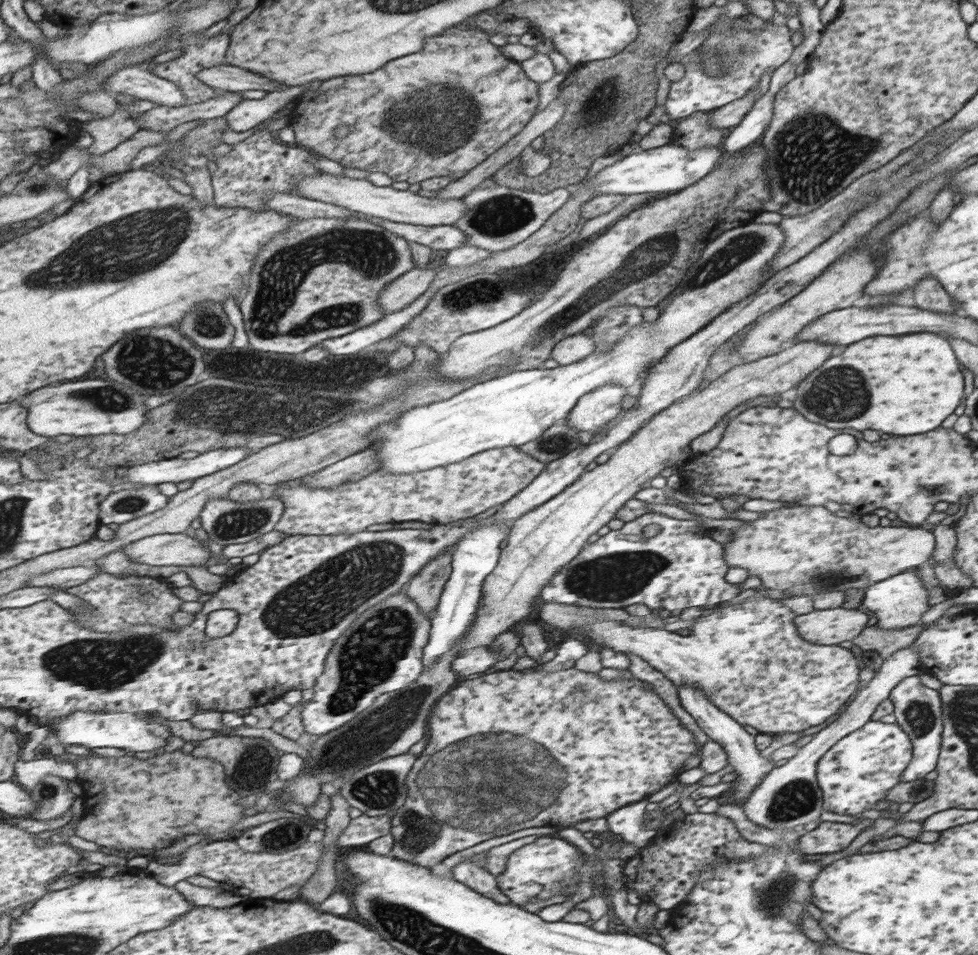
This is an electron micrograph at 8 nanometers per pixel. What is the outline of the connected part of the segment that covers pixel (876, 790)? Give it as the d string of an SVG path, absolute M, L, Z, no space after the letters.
M868 721L862 728L855 730L834 743L828 752L819 758L817 764L817 781L823 792L823 809L836 814L856 816L866 810L872 810L876 802L884 800L889 790L894 789L902 780L901 777L914 757L914 740L898 722L884 723Z

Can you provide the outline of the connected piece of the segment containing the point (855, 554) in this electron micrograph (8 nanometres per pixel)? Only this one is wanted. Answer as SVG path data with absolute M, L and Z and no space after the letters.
M784 506L762 513L761 516L752 521L746 521L745 526L734 529L734 538L724 546L724 554L726 554L726 561L728 566L738 566L738 568L744 568L748 571L750 576L758 576L761 580L761 588L770 590L782 590L789 596L817 596L821 592L834 592L850 590L850 588L867 588L872 583L884 581L890 576L895 577L896 574L912 568L914 564L920 566L922 562L926 562L930 558L930 554L934 552L934 534L928 532L926 528L920 529L916 526L908 527L896 527L896 526L876 526L876 528L866 528L866 524L862 524L861 520L854 520L848 517L838 517L834 513L828 511L824 506Z

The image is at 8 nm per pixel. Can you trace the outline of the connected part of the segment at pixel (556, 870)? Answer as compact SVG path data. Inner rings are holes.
M544 835L511 852L508 855L506 870L496 877L496 881L500 891L506 894L513 905L532 905L564 893L566 885L574 879L578 862L580 852L576 846L560 840L560 836Z

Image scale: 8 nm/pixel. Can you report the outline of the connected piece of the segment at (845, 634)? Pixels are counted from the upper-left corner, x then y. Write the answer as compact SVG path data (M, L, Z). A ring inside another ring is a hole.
M840 606L828 610L814 609L810 614L796 615L794 623L804 640L828 646L852 641L869 626L870 619L869 612Z

